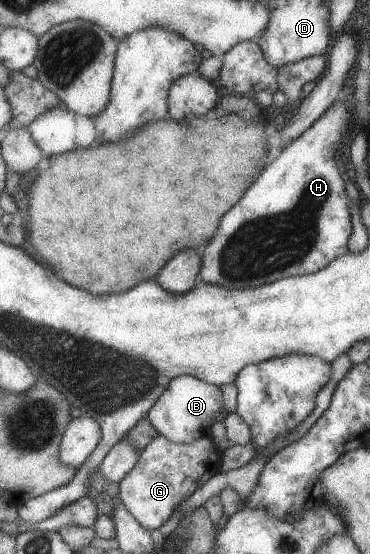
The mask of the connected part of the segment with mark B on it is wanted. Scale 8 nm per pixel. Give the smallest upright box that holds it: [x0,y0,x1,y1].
[147,375,228,443]

